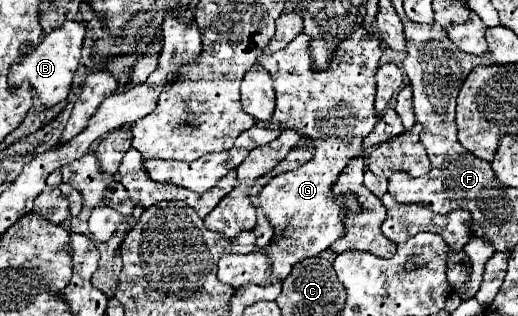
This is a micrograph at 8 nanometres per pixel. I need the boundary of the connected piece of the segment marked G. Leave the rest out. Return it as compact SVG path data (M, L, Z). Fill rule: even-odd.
M356 29L354 37L342 41L334 61L328 67L328 75L324 75L324 73L312 73L312 59L308 55L308 41L310 41L310 37L300 33L282 51L258 57L258 63L264 69L268 69L268 73L272 75L272 81L274 81L276 109L274 109L274 115L270 119L272 125L276 121L282 125L282 129L302 131L306 137L314 139L316 153L314 153L312 161L304 163L302 167L298 167L292 173L282 173L282 175L270 179L260 189L258 203L274 227L274 237L264 251L252 251L248 255L224 255L218 261L218 279L222 283L232 285L234 289L240 289L244 285L274 285L278 281L284 281L298 261L302 261L306 257L320 255L322 249L328 249L336 239L340 239L346 233L344 219L350 213L360 213L360 203L354 195L348 193L348 195L336 197L336 195L332 195L332 189L334 189L334 183L338 181L342 169L350 163L350 159L354 159L358 153L362 153L364 137L378 123L376 109L374 109L374 97L376 97L374 75L376 75L376 63L382 55L382 47L380 47L380 41L376 35L368 37L364 29Z

